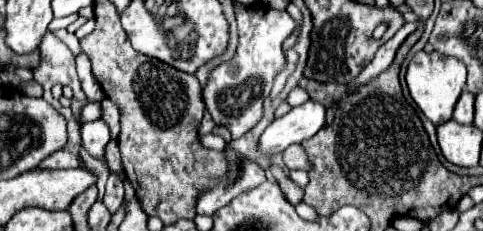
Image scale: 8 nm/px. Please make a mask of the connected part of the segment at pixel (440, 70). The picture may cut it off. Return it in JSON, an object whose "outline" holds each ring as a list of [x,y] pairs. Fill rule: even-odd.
{"outline":[[[418,52],[408,64],[406,82],[408,82],[408,90],[410,90],[410,96],[416,102],[416,106],[424,112],[424,116],[432,124],[438,126],[438,124],[444,124],[452,118],[454,104],[466,84],[466,66],[464,66],[464,62],[450,58],[450,56],[442,56],[436,52],[434,54]]]}

